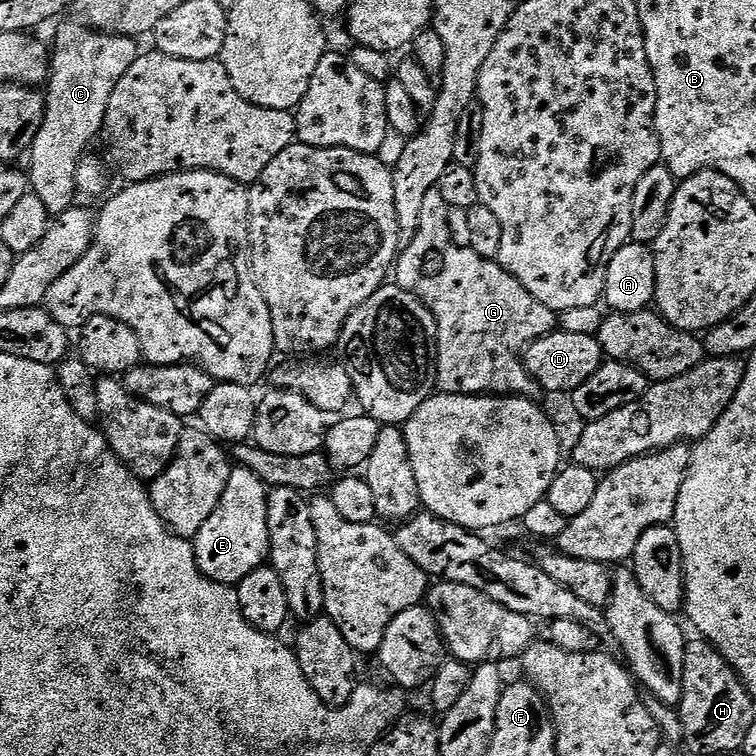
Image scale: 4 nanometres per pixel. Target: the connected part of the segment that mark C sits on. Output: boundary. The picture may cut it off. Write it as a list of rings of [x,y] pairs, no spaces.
[[[83,22],[64,24],[56,32],[56,41],[50,44],[50,75],[46,81],[44,102],[44,121],[27,153],[29,168],[26,175],[31,195],[42,198],[49,217],[55,218],[70,210],[77,203],[76,175],[82,158],[89,155],[92,139],[99,137],[104,130],[106,106],[110,106],[110,94],[114,86],[122,82],[122,74],[134,66],[137,56],[141,55],[137,41],[130,36],[111,36],[108,32],[98,32]]]

